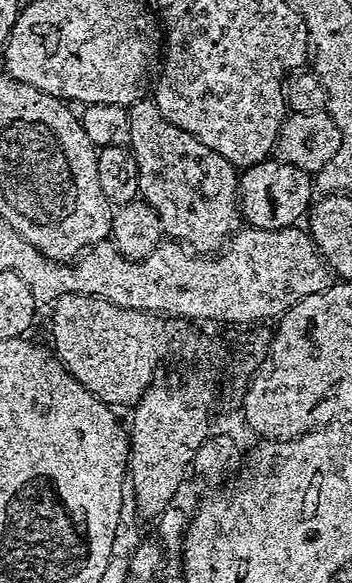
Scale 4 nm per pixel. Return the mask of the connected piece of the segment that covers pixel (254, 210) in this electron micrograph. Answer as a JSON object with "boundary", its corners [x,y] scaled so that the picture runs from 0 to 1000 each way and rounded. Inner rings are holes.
{"boundary":[[[795,276],[730,280],[682,295],[679,346],[693,381],[710,391],[827,389],[852,384],[875,370],[895,346],[895,307],[881,295],[824,280]]]}

